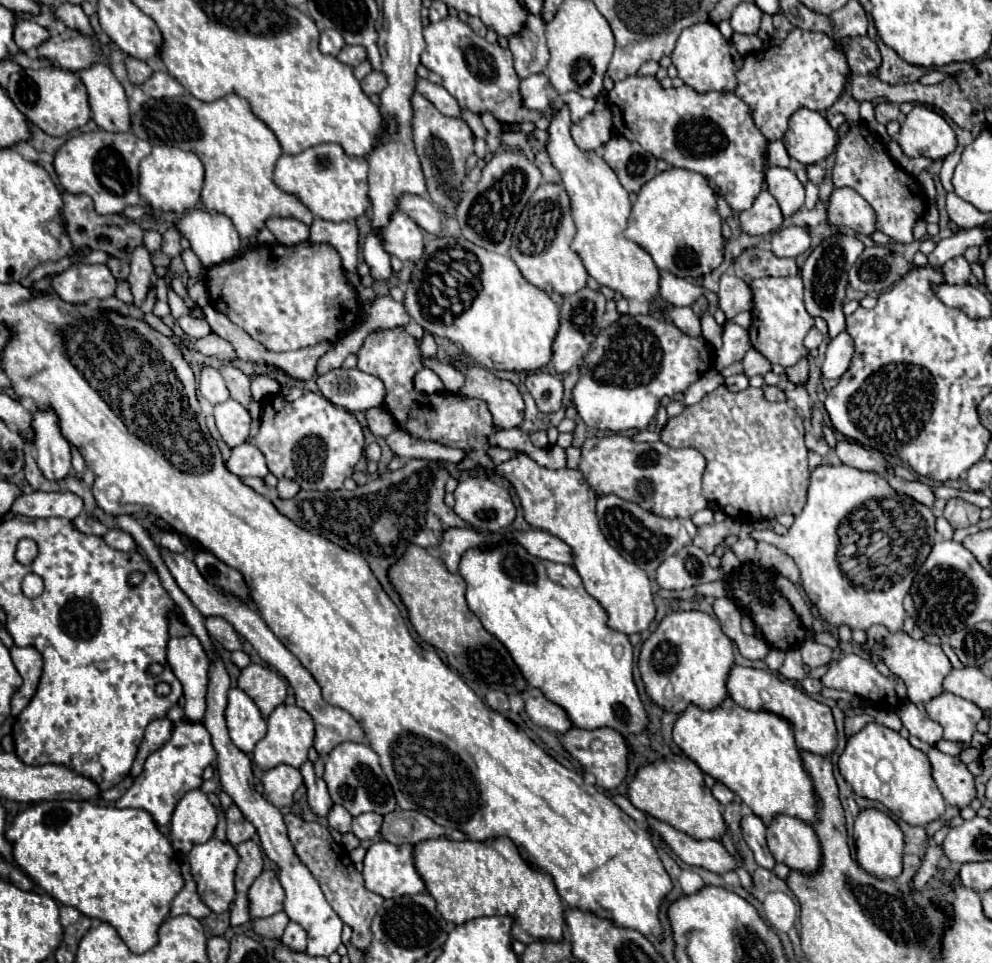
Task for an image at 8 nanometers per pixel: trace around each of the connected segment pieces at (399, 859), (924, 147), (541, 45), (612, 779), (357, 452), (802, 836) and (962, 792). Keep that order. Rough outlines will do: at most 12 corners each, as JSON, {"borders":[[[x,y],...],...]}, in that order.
{"borders":[[[376,842],[364,858],[366,888],[382,898],[426,892],[414,846]],[[914,106],[898,134],[910,158],[942,160],[956,134],[938,112]],[[528,14],[508,38],[520,78],[544,72],[542,16]],[[604,726],[572,728],[564,748],[604,790],[628,774],[624,738]],[[314,392],[268,394],[248,442],[276,478],[342,488],[358,418]],[[798,818],[768,824],[776,862],[806,876],[820,868],[820,840]],[[928,752],[944,800],[958,810],[976,798],[966,764]]]}

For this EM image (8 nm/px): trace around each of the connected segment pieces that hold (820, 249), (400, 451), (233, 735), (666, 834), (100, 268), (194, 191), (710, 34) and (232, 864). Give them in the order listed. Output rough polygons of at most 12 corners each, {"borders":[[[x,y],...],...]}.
{"borders":[[[846,232],[824,238],[800,274],[810,316],[846,330],[848,270],[864,244]],[[402,428],[386,438],[396,456],[458,464],[460,448],[414,438]],[[230,688],[224,718],[232,744],[250,754],[266,736],[252,698]],[[646,816],[650,832],[690,866],[724,874],[736,858],[718,840],[694,840]],[[72,264],[52,282],[58,298],[86,304],[114,296],[104,264]],[[154,146],[140,162],[140,196],[184,214],[200,200],[194,152]],[[702,22],[672,52],[692,90],[734,92],[744,56]],[[210,838],[190,850],[190,874],[210,910],[234,902],[234,846]]]}

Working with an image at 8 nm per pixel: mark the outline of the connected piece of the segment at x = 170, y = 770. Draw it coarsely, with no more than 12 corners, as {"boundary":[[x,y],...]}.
{"boundary":[[182,720],[116,806],[166,826],[216,760],[204,724]]}

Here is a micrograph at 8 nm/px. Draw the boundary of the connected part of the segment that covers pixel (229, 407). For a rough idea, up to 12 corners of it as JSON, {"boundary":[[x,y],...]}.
{"boundary":[[228,398],[214,406],[216,428],[230,448],[250,434],[250,414]]}

